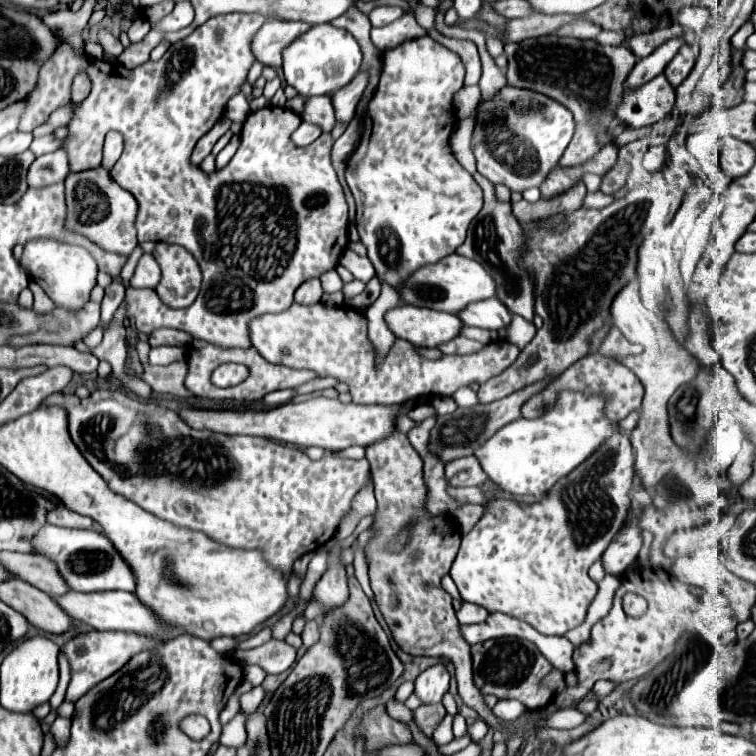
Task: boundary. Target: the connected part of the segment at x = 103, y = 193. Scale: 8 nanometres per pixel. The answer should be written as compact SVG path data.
M105 168L69 174L65 180L65 196L67 196L65 228L89 238L99 248L117 252L121 256L129 256L135 250L137 230L133 222L137 214L137 200L133 198L131 192L123 190Z

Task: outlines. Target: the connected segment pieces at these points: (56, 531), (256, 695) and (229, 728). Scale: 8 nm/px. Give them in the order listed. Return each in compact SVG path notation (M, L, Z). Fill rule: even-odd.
M45 524L37 538L31 540L33 550L37 554L49 556L49 560L57 560L57 570L65 576L65 584L69 584L75 592L101 592L101 590L127 590L135 592L135 576L113 544L95 530L69 530Z
M255 686L255 688L251 688L249 692L245 692L245 694L241 696L241 710L243 710L245 714L255 712L255 710L259 708L259 704L261 704L263 696L265 696L263 686Z
M237 712L237 716L223 728L223 734L219 738L219 744L239 748L245 744L245 714Z

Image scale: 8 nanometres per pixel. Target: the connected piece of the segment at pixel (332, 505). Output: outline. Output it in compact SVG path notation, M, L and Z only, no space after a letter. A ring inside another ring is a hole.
M95 390L85 400L57 392L47 396L41 406L61 406L69 412L69 434L75 446L113 492L161 520L169 520L179 528L205 532L211 540L229 548L259 550L271 568L283 572L285 580L291 578L295 560L333 538L341 516L349 510L351 498L365 486L369 476L369 462L365 458L343 460L325 454L321 460L311 460L303 450L267 438L193 430L177 412L155 402L133 400L123 392Z

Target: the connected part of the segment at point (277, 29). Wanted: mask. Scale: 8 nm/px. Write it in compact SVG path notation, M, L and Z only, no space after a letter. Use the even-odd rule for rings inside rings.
M267 20L257 36L253 36L253 56L257 62L279 68L281 66L281 52L289 46L299 34L307 32L311 26L303 22L285 22L285 20Z

